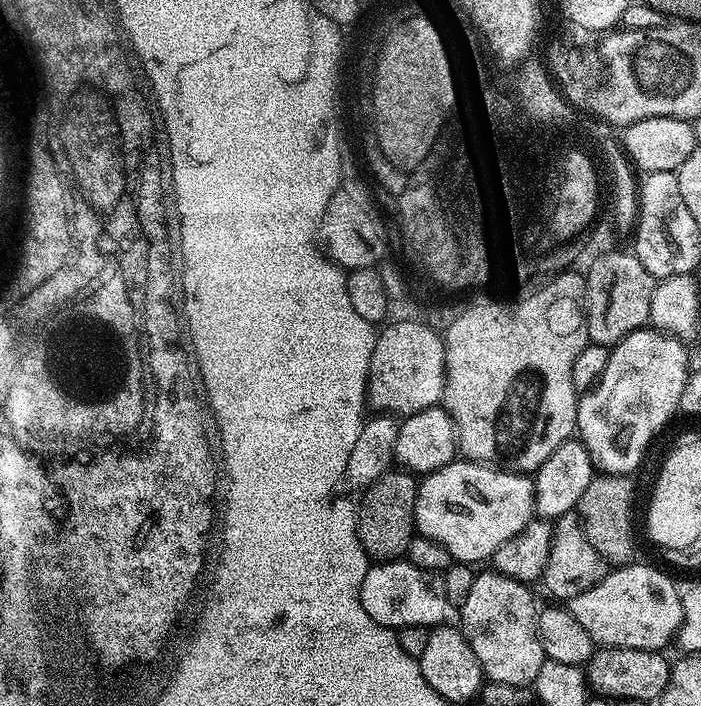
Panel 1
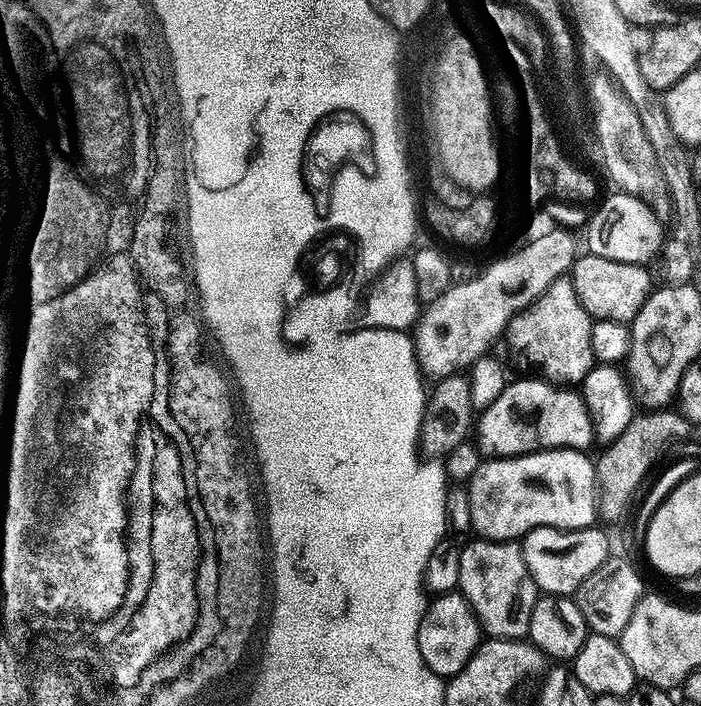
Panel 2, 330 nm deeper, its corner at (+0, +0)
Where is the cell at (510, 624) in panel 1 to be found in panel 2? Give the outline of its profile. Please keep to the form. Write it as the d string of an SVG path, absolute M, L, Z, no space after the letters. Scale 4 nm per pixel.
M473 538L474 540L470 541L468 545L461 547L460 551L460 562L461 562L461 570L460 570L460 581L458 585L458 591L461 596L464 597L465 600L468 601L468 605L472 607L472 613L476 616L476 621L480 624L481 629L489 637L499 638L501 640L523 640L527 637L528 631L530 630L530 614L534 611L534 602L538 598L538 589L536 583L534 582L534 578L530 574L530 570L526 566L526 562L524 561L524 554L521 548L521 545L516 542L509 541L494 541L494 540L485 540L481 538Z

